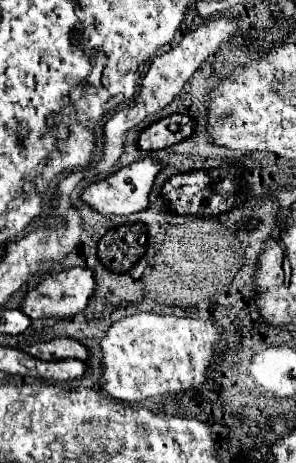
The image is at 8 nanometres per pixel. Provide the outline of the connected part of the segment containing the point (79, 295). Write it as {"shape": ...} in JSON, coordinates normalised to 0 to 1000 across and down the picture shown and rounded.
{"shape":[[[233,579],[213,587],[166,587],[145,596],[145,605],[166,605],[152,613],[125,613],[125,622],[111,622],[105,631],[91,631],[78,657],[71,657],[71,674],[91,678],[105,691],[125,687],[226,687],[240,678],[260,678],[274,670],[287,670],[287,661],[301,657],[301,648],[314,644],[321,631],[321,600],[307,583],[287,579]]]}

